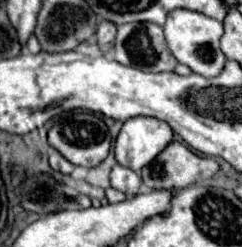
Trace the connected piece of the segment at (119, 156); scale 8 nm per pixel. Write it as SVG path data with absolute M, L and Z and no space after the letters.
M152 117L128 119L116 137L116 161L124 167L140 171L166 149L172 137L174 133L164 121L156 121Z

